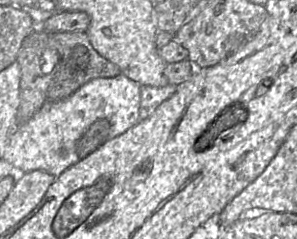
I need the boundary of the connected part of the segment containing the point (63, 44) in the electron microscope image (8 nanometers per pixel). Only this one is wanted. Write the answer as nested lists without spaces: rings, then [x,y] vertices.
[[[34,30],[24,40],[22,46],[47,46],[58,53],[58,64],[47,91],[47,102],[62,101],[70,97],[81,86],[95,78],[113,78],[121,74],[120,69],[101,56],[91,45],[86,32],[54,33]]]

